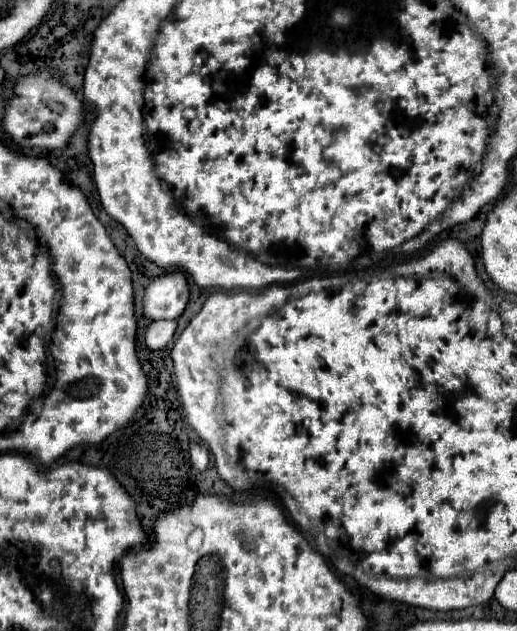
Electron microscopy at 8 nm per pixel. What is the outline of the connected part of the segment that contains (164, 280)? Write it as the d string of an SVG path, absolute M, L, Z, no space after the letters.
M171 271L155 277L143 295L143 315L147 319L177 319L189 301L185 273Z

